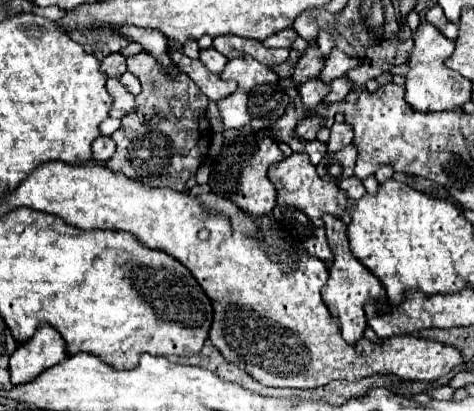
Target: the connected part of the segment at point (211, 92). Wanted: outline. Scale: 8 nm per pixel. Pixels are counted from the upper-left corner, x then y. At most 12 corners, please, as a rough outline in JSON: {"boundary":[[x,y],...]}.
{"boundary":[[175,42],[169,56],[209,100],[235,92],[235,80],[221,80],[199,60],[187,58]]}

